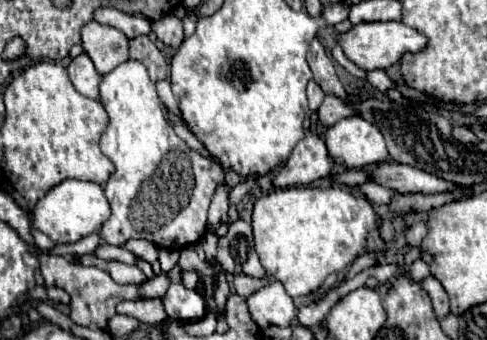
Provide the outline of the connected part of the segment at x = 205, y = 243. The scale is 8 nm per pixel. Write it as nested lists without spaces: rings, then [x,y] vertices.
[[[207,232],[201,240],[199,240],[199,244],[203,246],[203,250],[205,250],[205,254],[207,254],[207,262],[211,262],[211,260],[215,260],[215,248],[217,248],[217,236],[213,234],[213,232]]]

